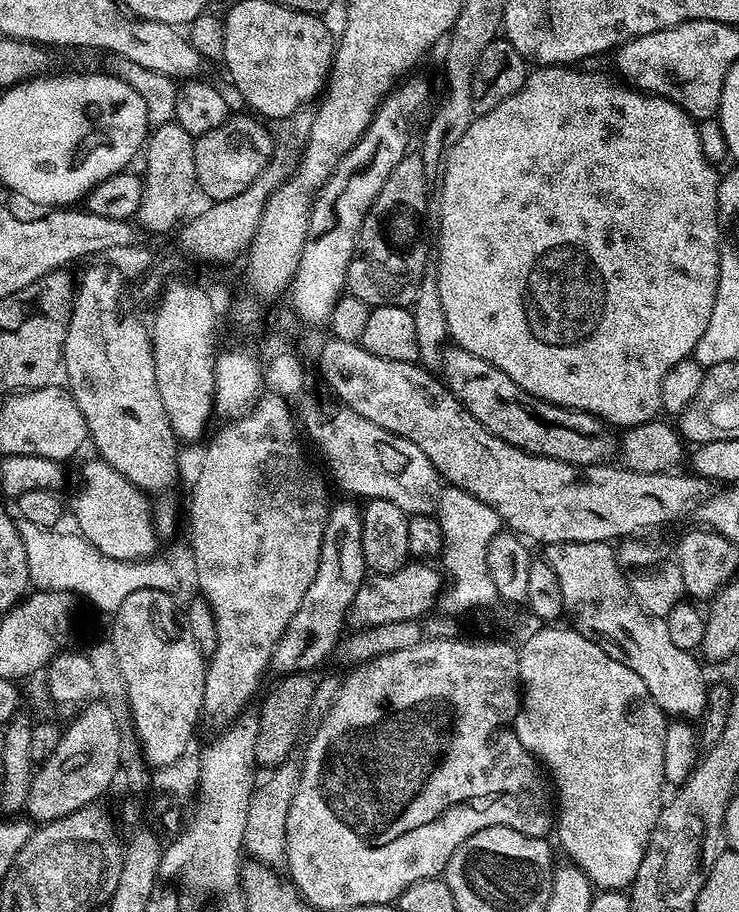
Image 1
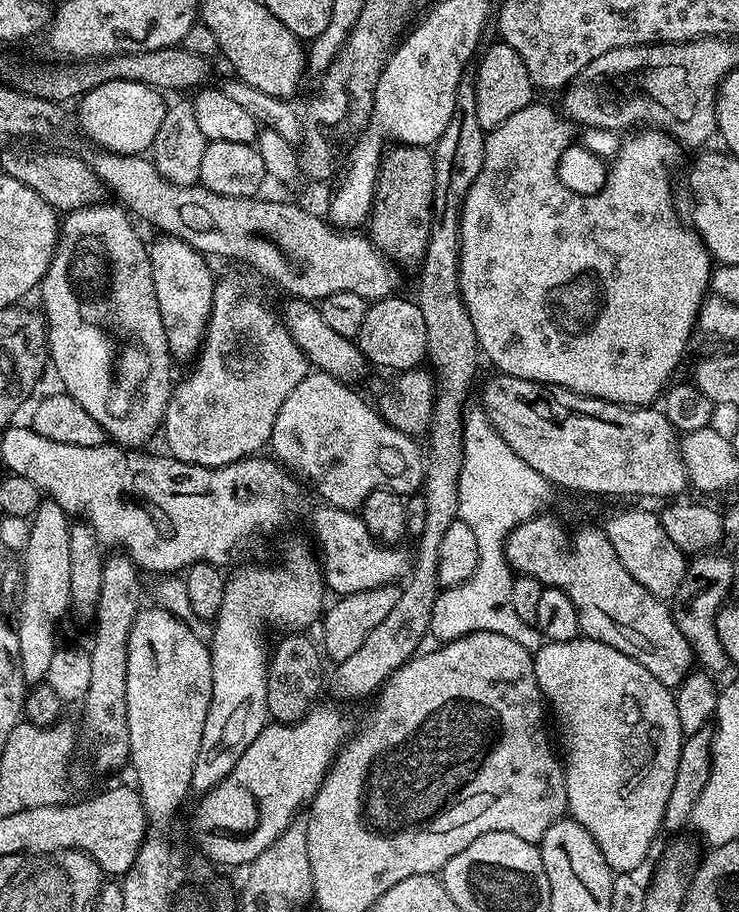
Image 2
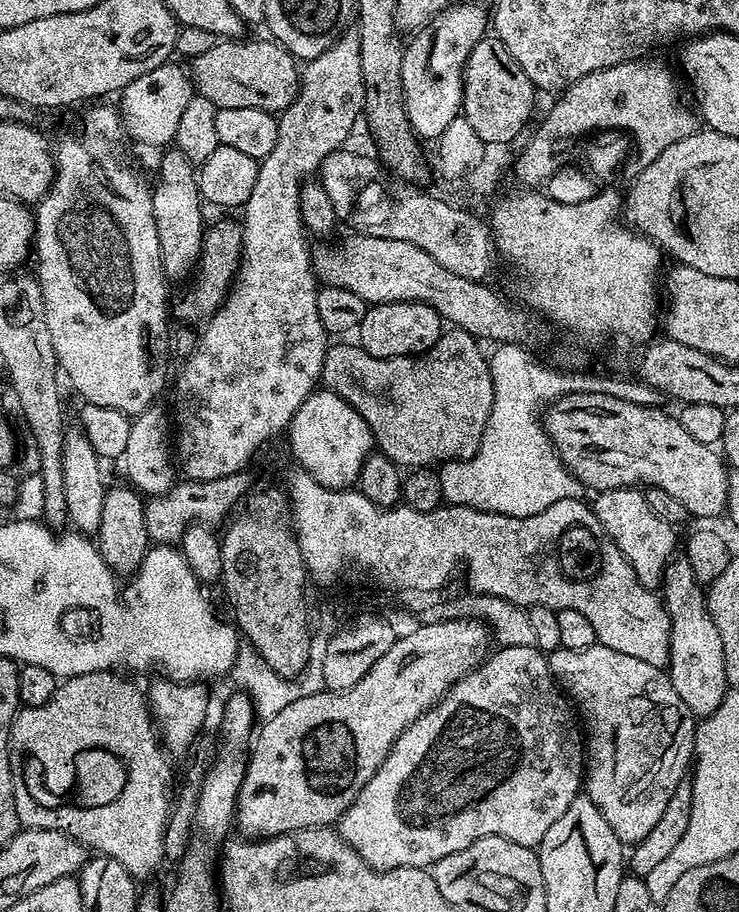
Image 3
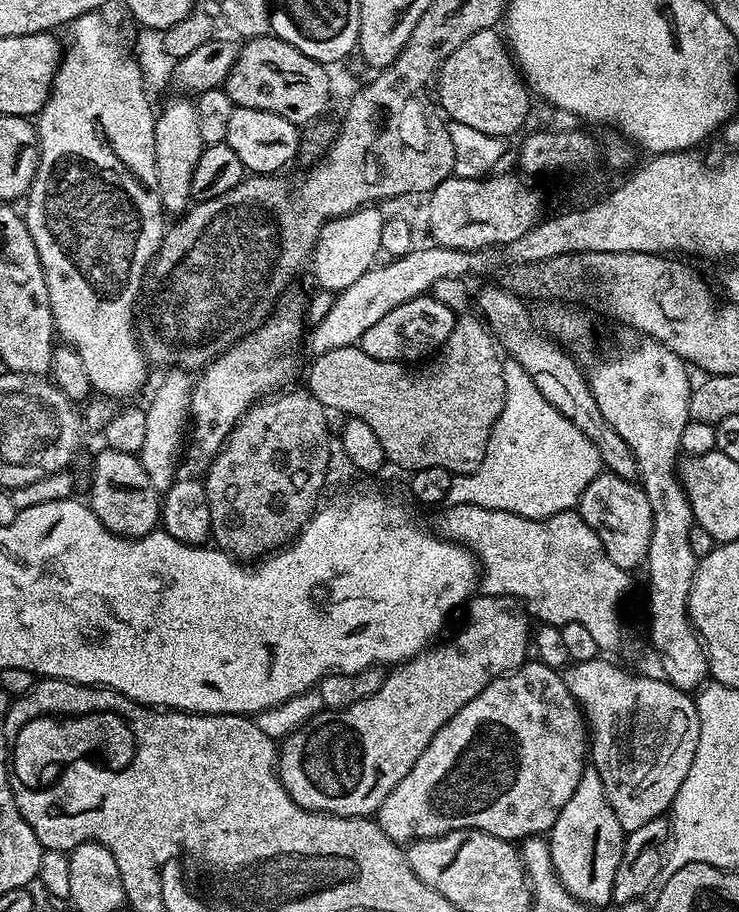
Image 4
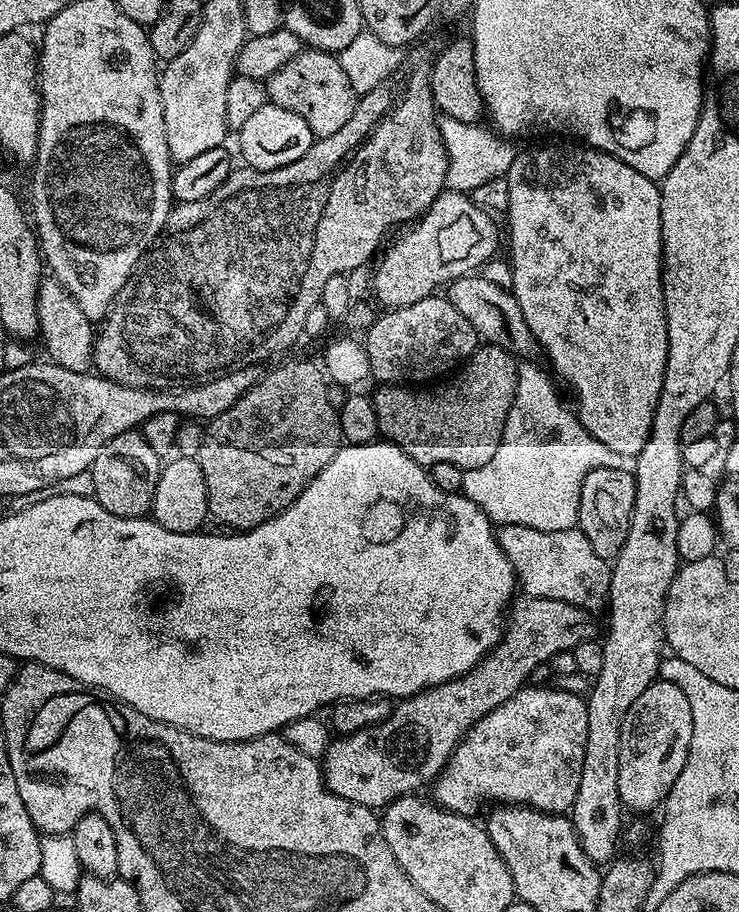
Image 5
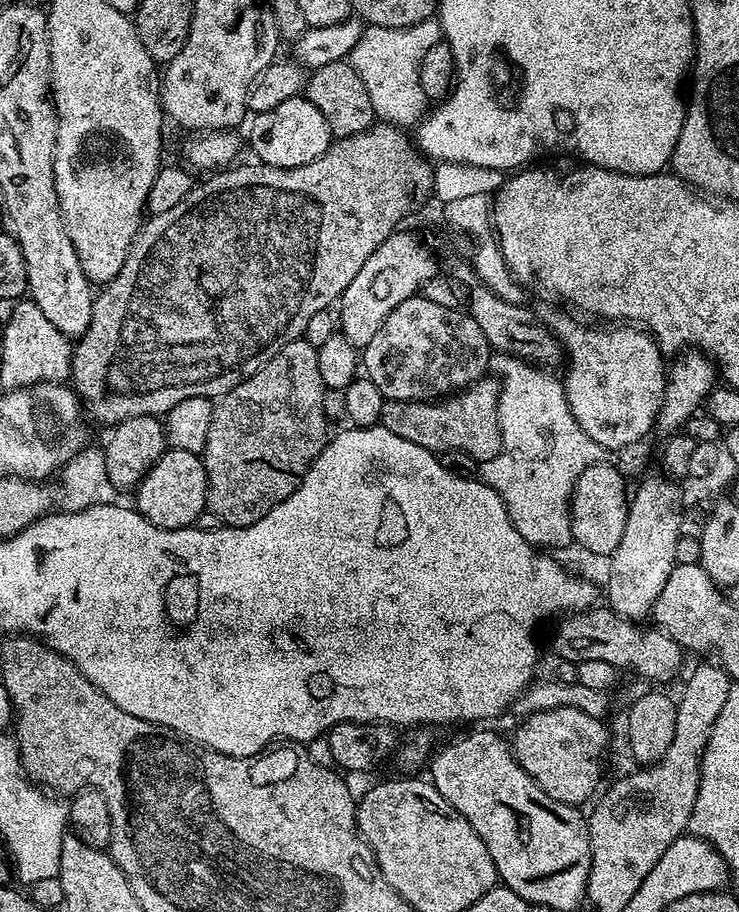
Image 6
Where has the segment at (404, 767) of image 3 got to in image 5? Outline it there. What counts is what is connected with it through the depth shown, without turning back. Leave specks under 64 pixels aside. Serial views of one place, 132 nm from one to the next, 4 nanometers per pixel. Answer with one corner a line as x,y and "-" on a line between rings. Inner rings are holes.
532,688
518,690
502,706
490,710
486,718
479,720
466,733
460,745
436,777
435,803
448,812
475,817
476,811
487,800
496,800
500,806
527,806
539,812
564,814
571,809
574,798
578,798
578,786
582,782
582,760
586,754
586,726
588,705
585,697
575,696
564,688

